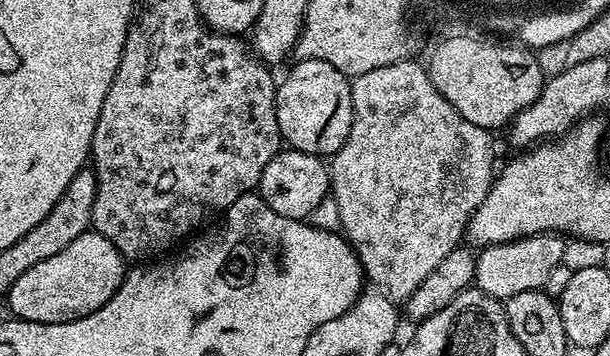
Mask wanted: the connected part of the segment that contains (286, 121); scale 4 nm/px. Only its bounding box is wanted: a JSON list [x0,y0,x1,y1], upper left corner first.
[276,59,352,157]

